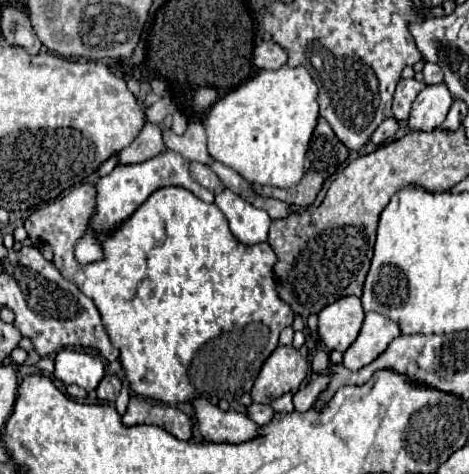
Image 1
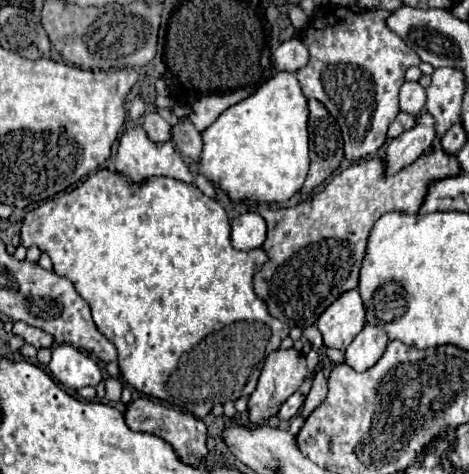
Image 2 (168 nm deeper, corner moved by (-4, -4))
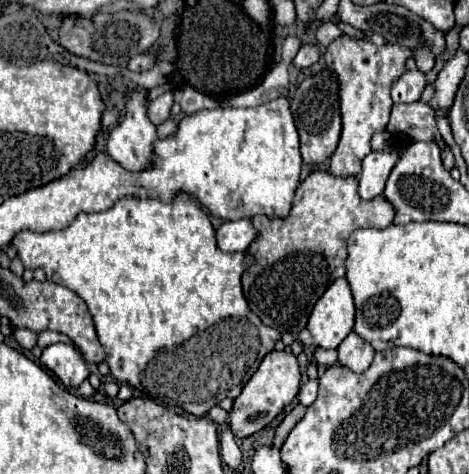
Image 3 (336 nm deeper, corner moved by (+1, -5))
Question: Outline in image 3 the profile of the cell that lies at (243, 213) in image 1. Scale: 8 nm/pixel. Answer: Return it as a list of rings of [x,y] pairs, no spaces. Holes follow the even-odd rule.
[[[249,218],[225,220],[217,230],[217,242],[223,252],[245,252],[255,240],[257,232]]]

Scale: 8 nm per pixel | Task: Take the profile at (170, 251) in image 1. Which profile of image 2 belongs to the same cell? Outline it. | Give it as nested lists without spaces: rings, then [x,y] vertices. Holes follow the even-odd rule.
[[[96,171],[90,175],[82,185],[78,185],[72,191],[66,191],[44,205],[32,209],[26,213],[22,221],[22,231],[20,231],[22,245],[26,249],[38,247],[42,253],[46,253],[52,263],[54,263],[54,273],[60,277],[66,277],[74,283],[76,291],[90,303],[92,317],[96,327],[104,337],[108,337],[116,351],[118,351],[118,365],[120,365],[120,375],[122,379],[136,387],[138,391],[156,397],[160,401],[168,401],[178,405],[182,411],[190,411],[194,417],[204,417],[212,411],[216,403],[226,403],[226,401],[236,401],[246,395],[244,387],[252,379],[252,375],[262,367],[264,359],[268,353],[276,351],[280,347],[280,341],[288,337],[290,327],[286,323],[280,323],[278,319],[272,319],[268,315],[268,309],[264,307],[264,301],[260,301],[252,289],[252,275],[256,269],[260,269],[266,263],[266,253],[262,249],[252,249],[252,251],[236,251],[230,245],[230,223],[228,215],[222,209],[222,205],[210,197],[206,197],[196,185],[188,185],[184,181],[168,179],[168,177],[152,177],[142,183],[132,183],[126,179],[126,175],[116,173],[116,171]]]

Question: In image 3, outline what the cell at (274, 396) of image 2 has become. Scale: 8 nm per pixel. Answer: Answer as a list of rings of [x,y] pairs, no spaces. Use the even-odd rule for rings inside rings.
[[[277,350],[269,352],[263,358],[257,372],[253,374],[253,378],[245,384],[245,388],[233,402],[233,410],[229,416],[233,434],[239,438],[245,438],[245,436],[251,436],[251,434],[259,432],[261,428],[265,428],[289,402],[293,402],[293,398],[300,390],[300,385],[301,372],[297,358],[291,352],[277,352]]]

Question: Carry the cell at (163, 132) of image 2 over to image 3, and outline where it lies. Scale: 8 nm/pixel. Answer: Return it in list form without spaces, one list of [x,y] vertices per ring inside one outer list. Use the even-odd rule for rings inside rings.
[[[163,92],[159,98],[151,100],[147,104],[147,116],[149,120],[159,126],[161,122],[165,122],[169,118],[169,112],[171,112],[171,106],[173,106],[173,92]]]

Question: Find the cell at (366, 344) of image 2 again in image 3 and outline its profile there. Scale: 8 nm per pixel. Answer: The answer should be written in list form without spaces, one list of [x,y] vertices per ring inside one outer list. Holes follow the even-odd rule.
[[[351,332],[337,348],[339,352],[339,364],[353,370],[353,372],[365,372],[375,356],[375,350],[367,340],[363,340],[357,332]]]

